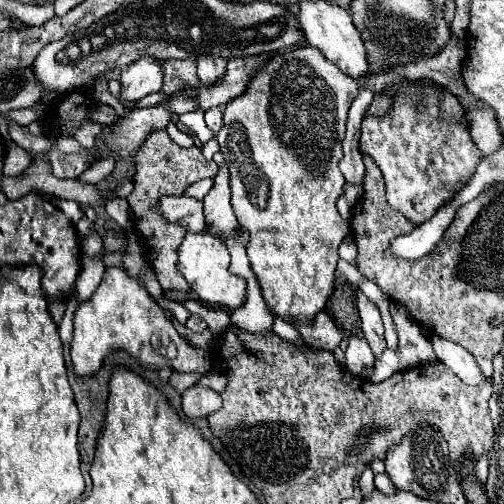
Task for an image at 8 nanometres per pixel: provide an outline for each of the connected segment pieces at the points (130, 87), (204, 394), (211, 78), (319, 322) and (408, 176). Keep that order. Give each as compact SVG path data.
M141 57L121 71L121 95L125 103L135 103L149 93L155 93L163 85L163 67L151 57Z
M193 385L183 393L183 411L189 419L207 417L209 413L217 411L221 405L223 405L221 395L203 385Z
M201 57L197 59L197 71L201 85L215 83L215 79L223 79L223 71L227 69L227 59L221 57Z
M321 311L311 325L297 325L297 329L309 347L323 351L333 351L343 339L341 327L331 319L331 315L327 315L327 311Z
M427 87L427 101L423 109L411 105L411 95L403 91L395 97L385 117L367 117L361 123L361 149L373 157L385 177L387 201L401 211L409 221L421 225L429 221L435 211L457 195L461 181L469 181L475 173L483 153L471 141L467 127L445 123L437 117L439 93Z

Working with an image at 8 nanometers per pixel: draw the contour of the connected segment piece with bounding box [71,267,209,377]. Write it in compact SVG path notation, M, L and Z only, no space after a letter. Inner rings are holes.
M121 267L105 269L95 293L77 305L73 323L75 329L71 341L71 359L75 373L81 377L97 373L111 349L125 349L145 365L153 365L157 369L163 365L171 365L181 373L203 373L209 369L209 353L187 345L175 331L173 323L165 317L165 311L157 305L157 301L135 277L131 277ZM161 353L173 353L173 357L167 359Z

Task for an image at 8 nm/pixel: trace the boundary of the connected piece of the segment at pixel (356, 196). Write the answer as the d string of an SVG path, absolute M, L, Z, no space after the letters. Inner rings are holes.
M344 184L343 196L348 200L351 205L357 204L363 196L363 188L361 185ZM358 200L358 202L357 202Z

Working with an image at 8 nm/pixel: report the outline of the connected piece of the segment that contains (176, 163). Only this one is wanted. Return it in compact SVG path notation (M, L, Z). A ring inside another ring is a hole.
M153 131L145 143L139 147L135 159L133 159L133 193L127 197L129 205L131 205L131 213L133 213L133 223L137 229L137 235L143 239L143 247L147 251L147 257L153 265L153 271L157 273L157 279L161 283L163 289L175 289L175 291L189 291L191 287L187 287L187 281L183 279L183 275L179 275L177 269L177 249L179 243L185 239L185 231L183 227L179 227L177 223L169 223L161 213L159 213L159 199L165 195L183 195L183 191L193 185L199 179L205 177L215 177L219 171L219 165L215 161L207 161L201 155L199 147L179 147L175 141L171 141L171 137L167 135L167 131Z

